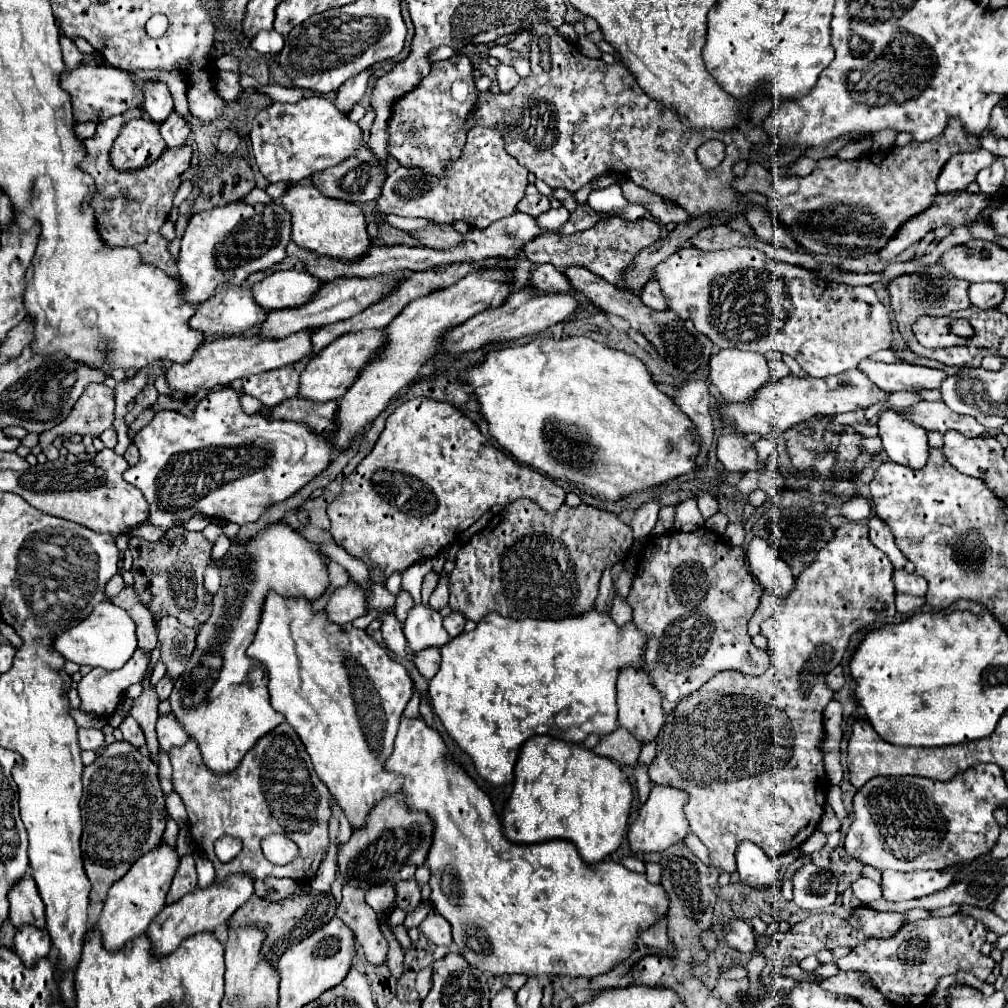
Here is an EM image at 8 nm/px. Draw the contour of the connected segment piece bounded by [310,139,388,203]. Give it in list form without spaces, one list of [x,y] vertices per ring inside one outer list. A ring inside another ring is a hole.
[[[362,139],[362,143],[356,149],[356,155],[344,159],[336,167],[330,167],[330,169],[316,173],[310,179],[312,179],[312,183],[316,183],[316,187],[320,187],[320,191],[324,195],[344,199],[350,203],[368,203],[368,201],[374,201],[380,197],[386,177],[388,177],[388,159],[380,159],[378,155],[374,155],[374,151]]]

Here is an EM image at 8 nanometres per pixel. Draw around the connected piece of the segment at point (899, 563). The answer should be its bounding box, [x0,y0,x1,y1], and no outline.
[868,517,908,569]

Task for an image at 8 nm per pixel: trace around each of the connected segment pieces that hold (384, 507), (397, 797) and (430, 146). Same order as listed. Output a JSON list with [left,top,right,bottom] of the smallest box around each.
[[328,397,566,575],[338,793,432,891],[388,53,480,175]]

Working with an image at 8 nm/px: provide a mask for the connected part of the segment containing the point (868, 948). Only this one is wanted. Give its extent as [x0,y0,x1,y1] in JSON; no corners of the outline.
[836,915,994,1007]

